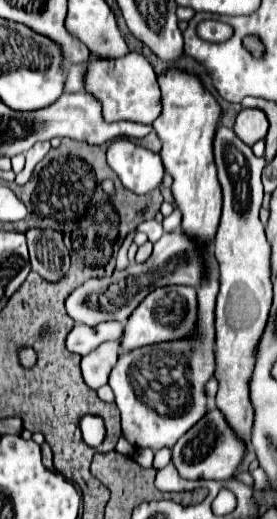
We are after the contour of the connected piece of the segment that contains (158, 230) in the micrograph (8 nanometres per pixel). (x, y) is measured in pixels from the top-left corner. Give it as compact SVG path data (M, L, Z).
M147 220L147 222L139 224L137 230L139 230L139 232L145 232L151 242L157 242L157 240L161 238L161 234L163 234L163 226L161 226L157 220Z

